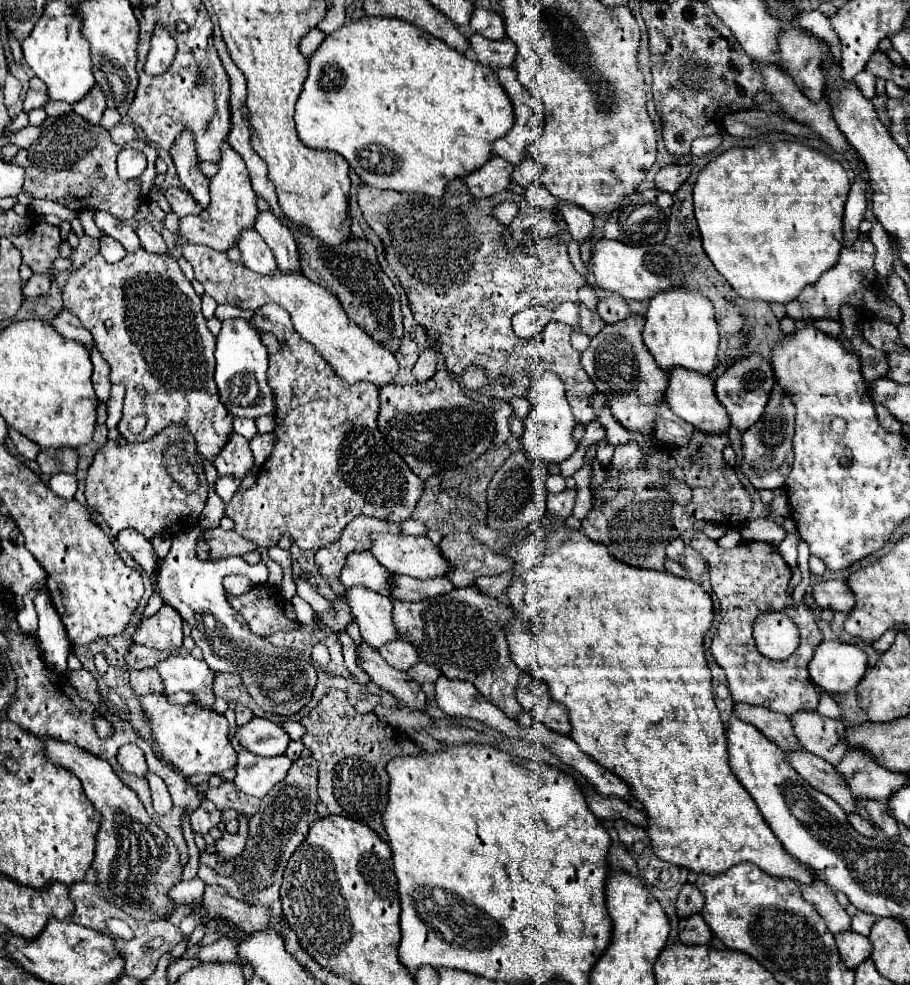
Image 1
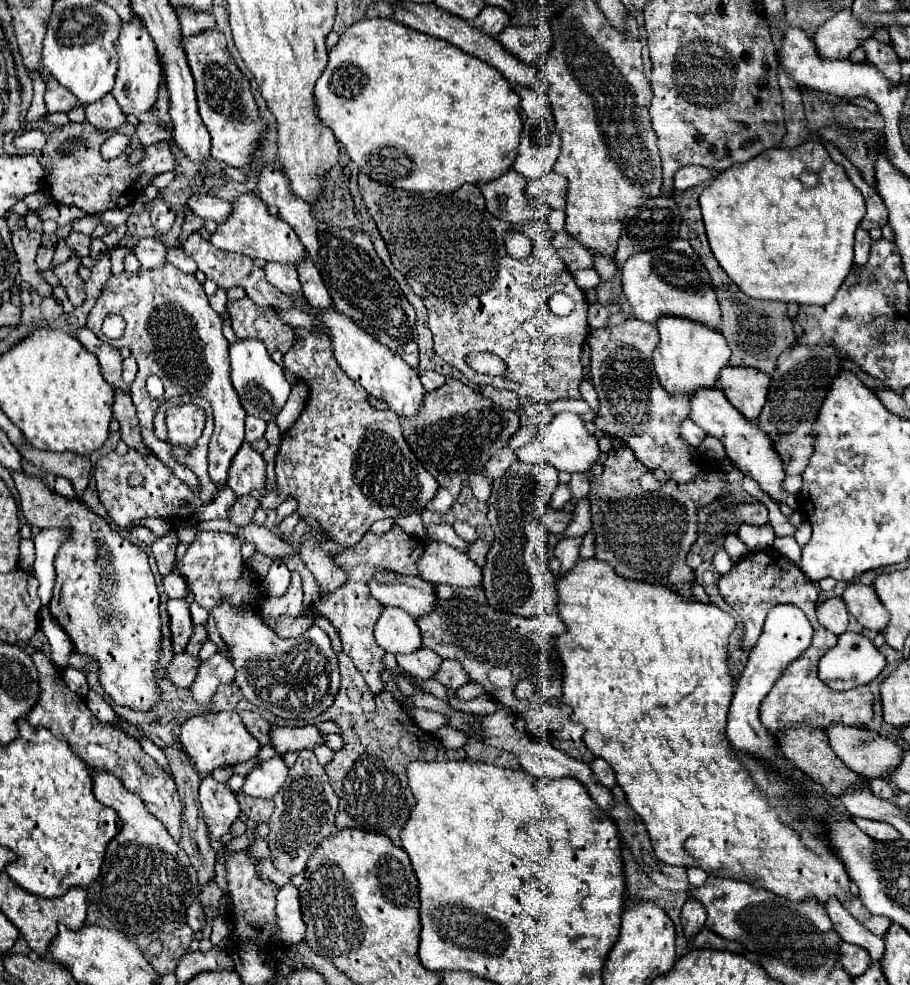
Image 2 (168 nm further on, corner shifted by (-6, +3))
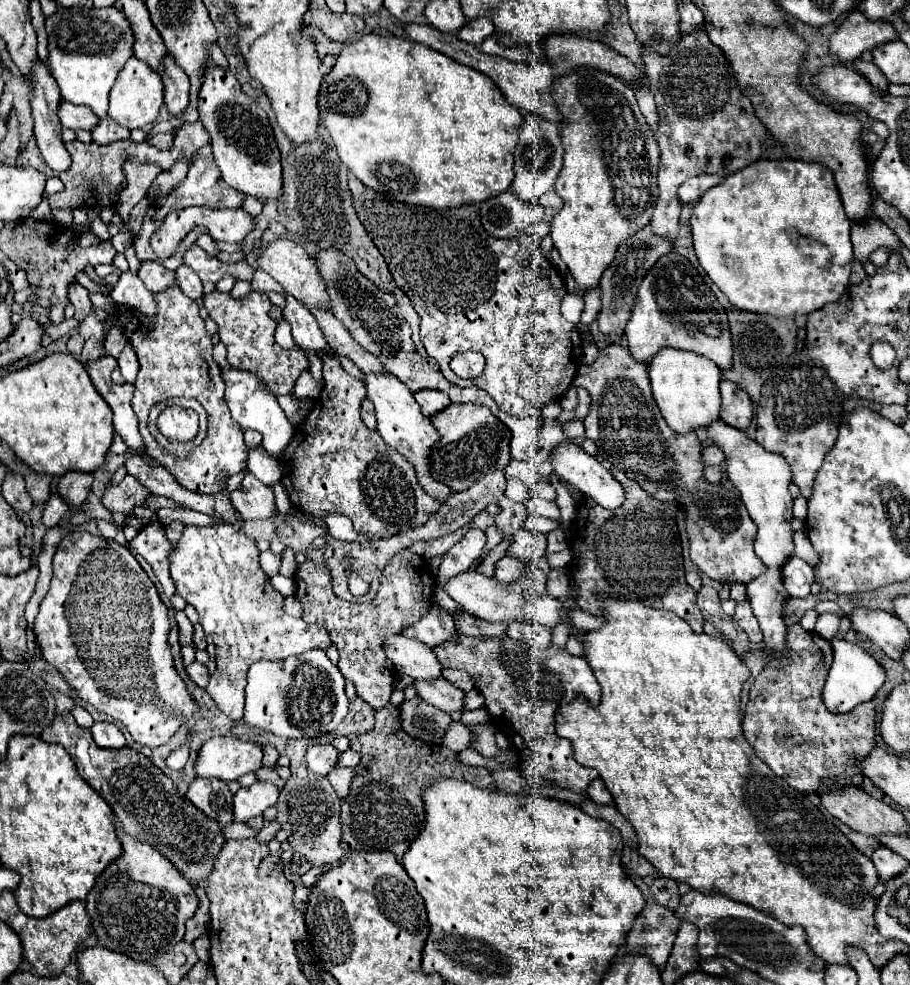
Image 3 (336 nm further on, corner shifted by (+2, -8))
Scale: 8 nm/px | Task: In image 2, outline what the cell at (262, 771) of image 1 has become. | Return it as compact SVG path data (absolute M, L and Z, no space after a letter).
M282 757L268 759L260 765L256 765L248 775L242 791L250 797L260 797L260 799L272 799L274 793L282 787L282 783L288 777L288 767L284 765Z

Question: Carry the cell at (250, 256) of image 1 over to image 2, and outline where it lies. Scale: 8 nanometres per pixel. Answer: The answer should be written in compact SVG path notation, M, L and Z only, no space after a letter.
M266 263L264 271L266 271L268 283L274 285L280 293L284 293L300 303L306 303L306 299L302 295L300 281L298 281L298 273L294 267L284 265L284 263Z

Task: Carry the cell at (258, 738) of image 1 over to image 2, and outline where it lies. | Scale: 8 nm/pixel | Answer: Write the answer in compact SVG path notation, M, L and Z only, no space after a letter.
M306 725L306 727L272 727L272 745L278 753L288 753L288 751L300 751L300 749L314 749L320 747L322 741L322 731Z

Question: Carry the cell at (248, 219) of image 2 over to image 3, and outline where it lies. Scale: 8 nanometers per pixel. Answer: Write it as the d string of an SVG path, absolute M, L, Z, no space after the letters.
M280 238L280 240L268 244L268 248L260 248L256 262L258 262L258 266L264 272L268 272L278 284L282 284L282 288L288 294L292 294L294 298L298 298L306 308L310 308L310 310L316 308L316 306L326 308L326 310L330 308L330 300L328 300L328 294L326 294L324 282L318 276L316 262L314 262L312 256L306 254L306 250L300 244L296 244L296 242L288 240L288 238Z

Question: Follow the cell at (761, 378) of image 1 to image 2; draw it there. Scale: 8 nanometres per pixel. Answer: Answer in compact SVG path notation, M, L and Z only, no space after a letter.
M724 367L720 371L720 387L726 399L748 419L756 419L766 403L770 377L750 367Z

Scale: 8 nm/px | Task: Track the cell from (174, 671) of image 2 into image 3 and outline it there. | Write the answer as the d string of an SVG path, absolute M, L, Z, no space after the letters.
M194 660L192 664L186 666L186 674L188 674L188 678L190 678L196 686L206 688L206 682L208 682L208 670L206 670L204 664L200 664L200 662Z

